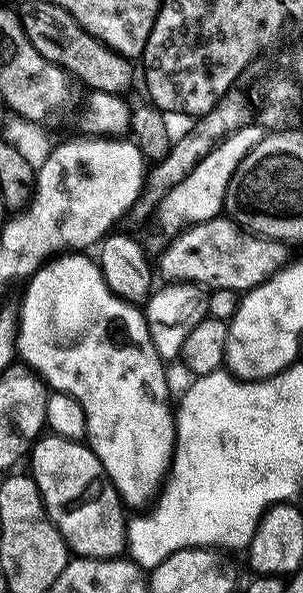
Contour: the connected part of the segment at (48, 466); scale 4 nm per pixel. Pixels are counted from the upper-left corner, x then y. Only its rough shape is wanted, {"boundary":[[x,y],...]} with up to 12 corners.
{"boundary":[[44,434],[29,474],[76,556],[124,554],[124,500],[86,442]]}

